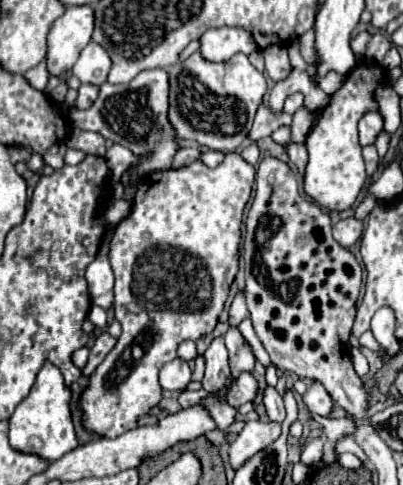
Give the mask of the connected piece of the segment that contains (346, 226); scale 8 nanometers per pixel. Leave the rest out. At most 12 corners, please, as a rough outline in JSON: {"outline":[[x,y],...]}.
{"outline":[[356,217],[334,225],[334,239],[342,247],[354,245],[362,235]]}

